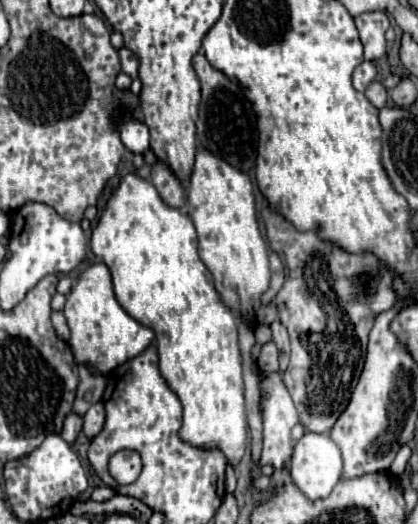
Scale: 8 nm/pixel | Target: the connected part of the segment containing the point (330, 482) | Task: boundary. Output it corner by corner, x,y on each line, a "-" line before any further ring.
304,431
304,435
294,445
292,465
290,465
290,477
294,485
308,497
308,499
324,499
330,495
334,485
342,477
342,457
336,447
336,443
324,435
324,433
312,433

